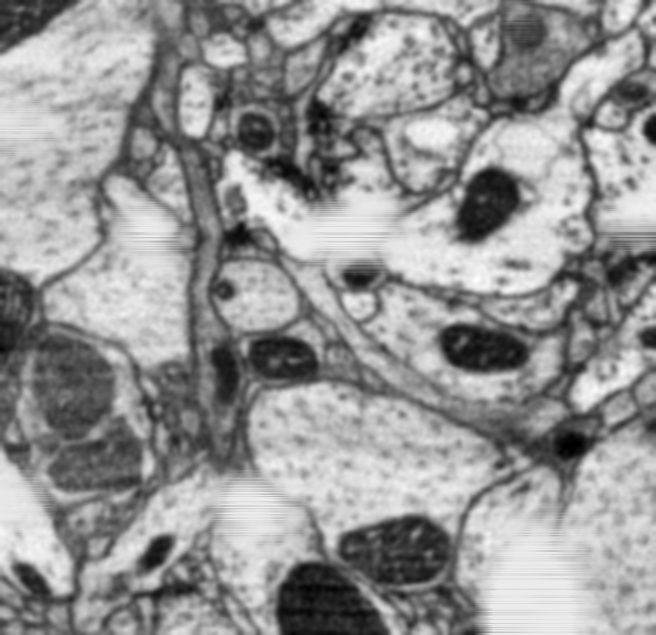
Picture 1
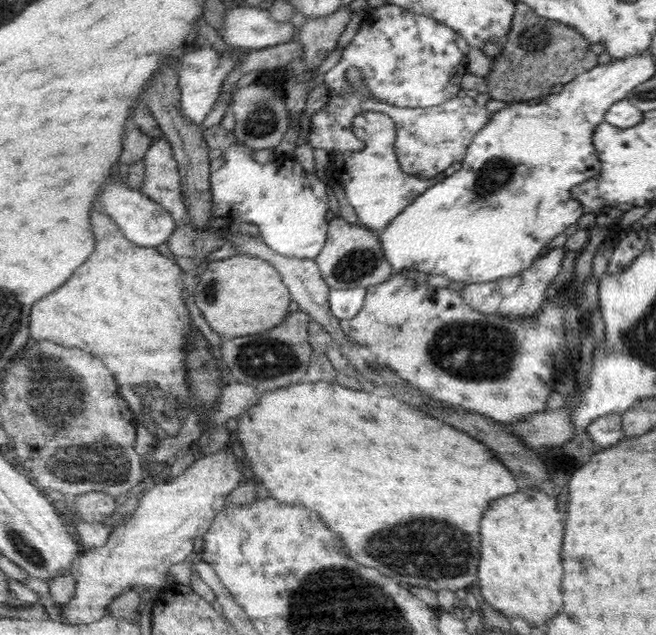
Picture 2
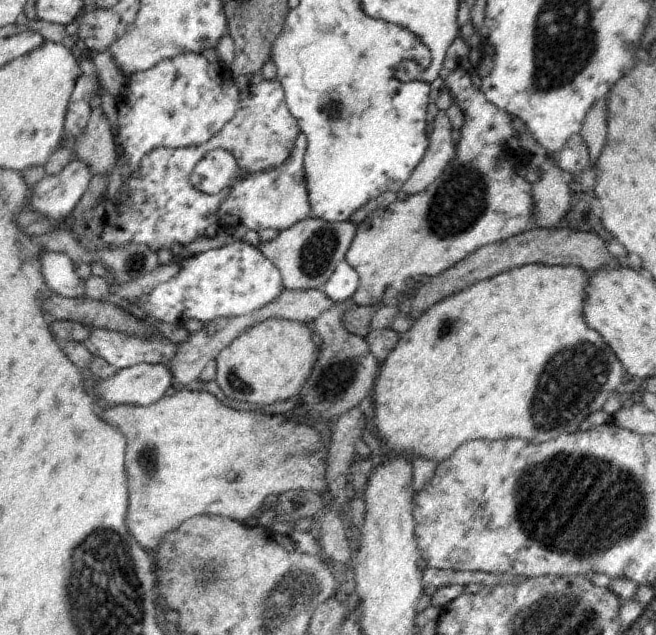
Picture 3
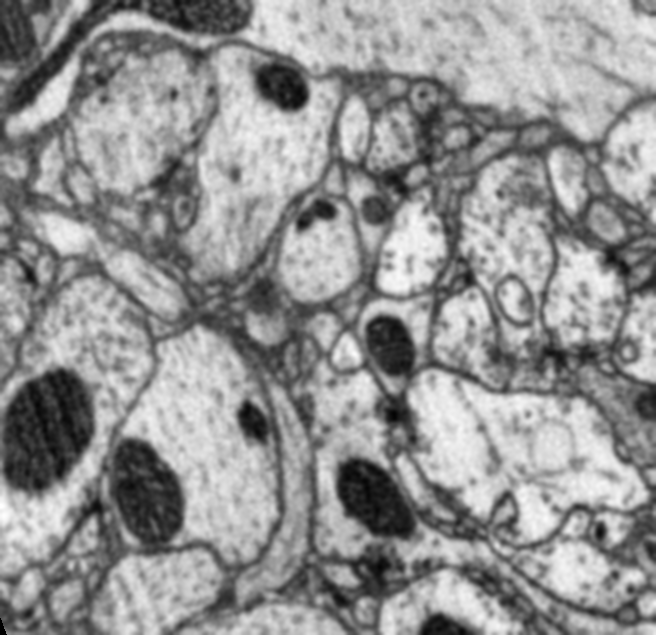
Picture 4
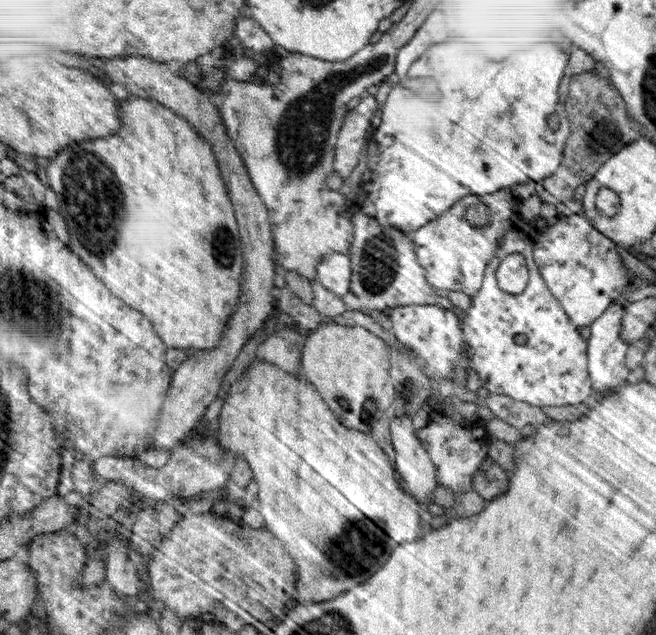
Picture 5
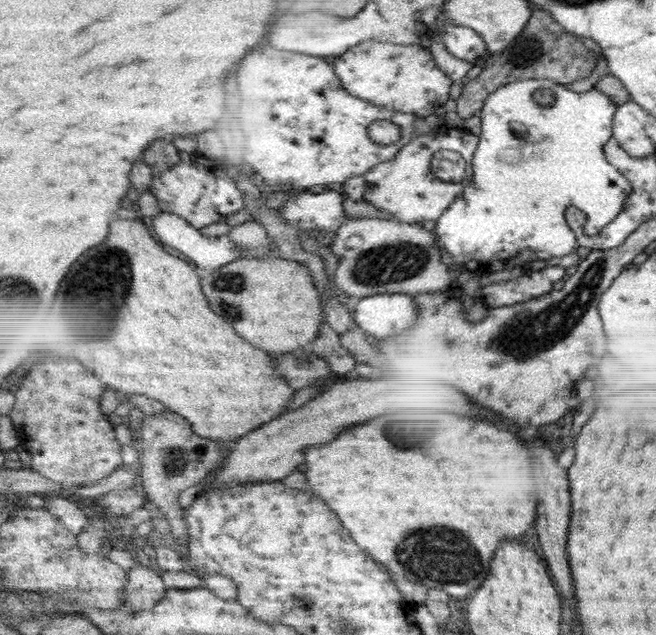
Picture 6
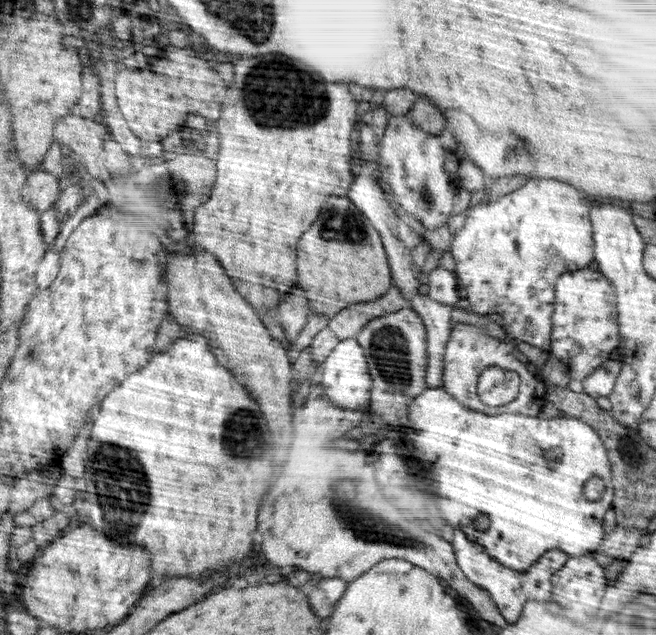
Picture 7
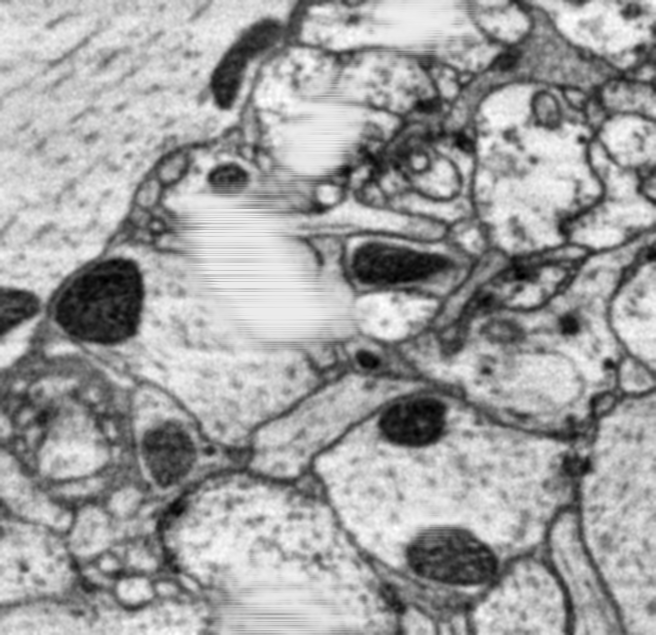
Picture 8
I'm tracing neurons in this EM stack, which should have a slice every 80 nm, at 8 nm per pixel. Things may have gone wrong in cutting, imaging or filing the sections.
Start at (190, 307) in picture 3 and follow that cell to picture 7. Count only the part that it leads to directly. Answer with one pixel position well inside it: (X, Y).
(441, 284)

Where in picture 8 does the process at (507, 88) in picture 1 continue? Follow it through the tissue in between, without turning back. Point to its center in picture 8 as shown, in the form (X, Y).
(547, 57)

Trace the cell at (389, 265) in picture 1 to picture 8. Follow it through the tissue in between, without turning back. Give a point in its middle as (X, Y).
(529, 182)

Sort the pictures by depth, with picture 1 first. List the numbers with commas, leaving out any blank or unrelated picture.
1, 2, 3, 4, 5, 6, 7, 8

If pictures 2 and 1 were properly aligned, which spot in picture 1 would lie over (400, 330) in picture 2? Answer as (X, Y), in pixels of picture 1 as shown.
(418, 335)

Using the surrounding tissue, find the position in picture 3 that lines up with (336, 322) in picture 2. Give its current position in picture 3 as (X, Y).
(352, 298)

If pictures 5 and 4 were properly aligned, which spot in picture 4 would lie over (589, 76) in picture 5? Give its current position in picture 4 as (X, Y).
(654, 460)

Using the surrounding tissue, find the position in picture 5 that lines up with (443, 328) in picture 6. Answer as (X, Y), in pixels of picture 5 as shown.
(315, 214)

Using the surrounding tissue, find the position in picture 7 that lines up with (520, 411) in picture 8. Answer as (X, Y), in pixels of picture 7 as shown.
(273, 517)

